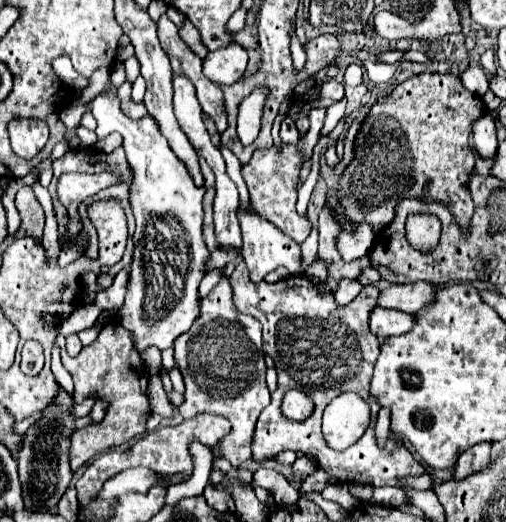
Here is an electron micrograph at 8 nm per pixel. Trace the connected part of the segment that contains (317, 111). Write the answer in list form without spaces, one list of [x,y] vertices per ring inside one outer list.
[[[313,108],[309,114],[311,126],[305,136],[299,138],[297,144],[281,144],[281,150],[277,146],[271,146],[267,150],[255,150],[251,160],[243,166],[243,178],[249,188],[251,206],[271,224],[279,224],[279,230],[287,236],[291,236],[295,242],[303,242],[311,232],[311,222],[307,216],[299,216],[295,210],[297,202],[297,184],[299,184],[299,170],[305,160],[313,156],[313,148],[321,138],[323,122],[325,122],[327,108]]]

